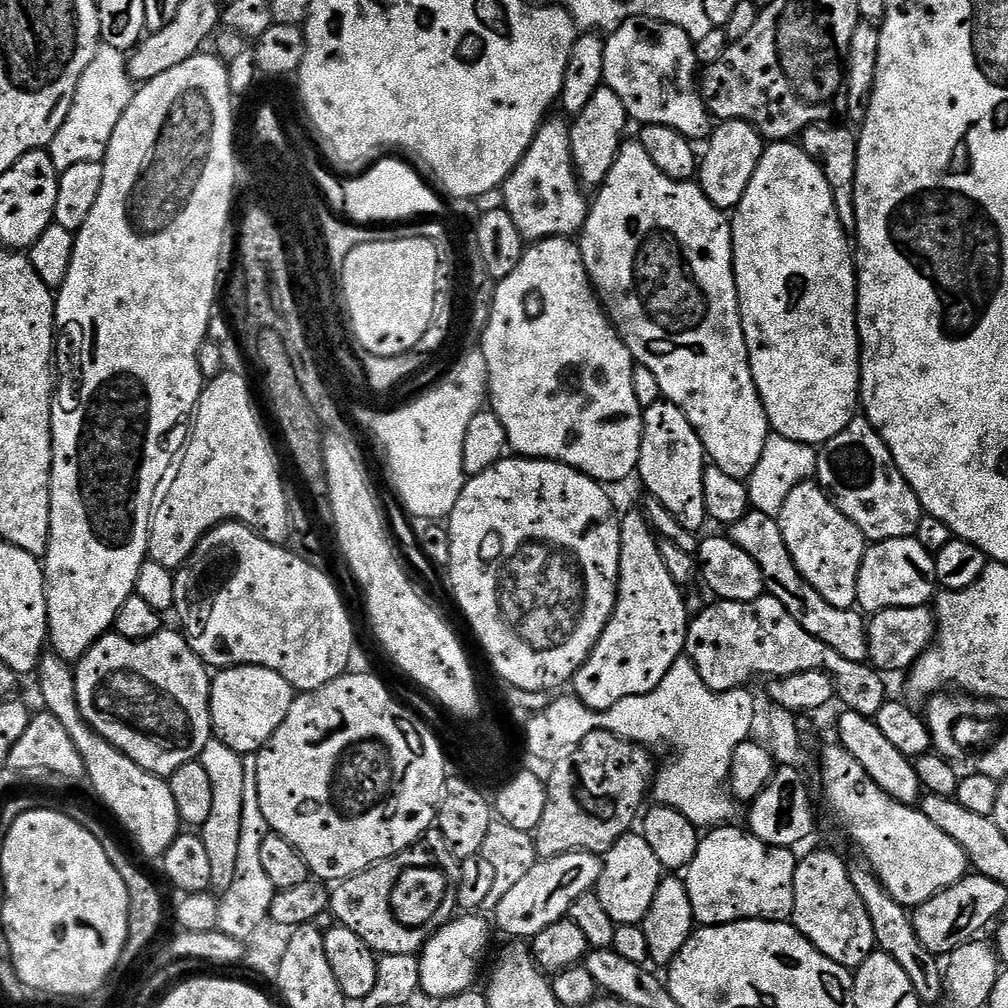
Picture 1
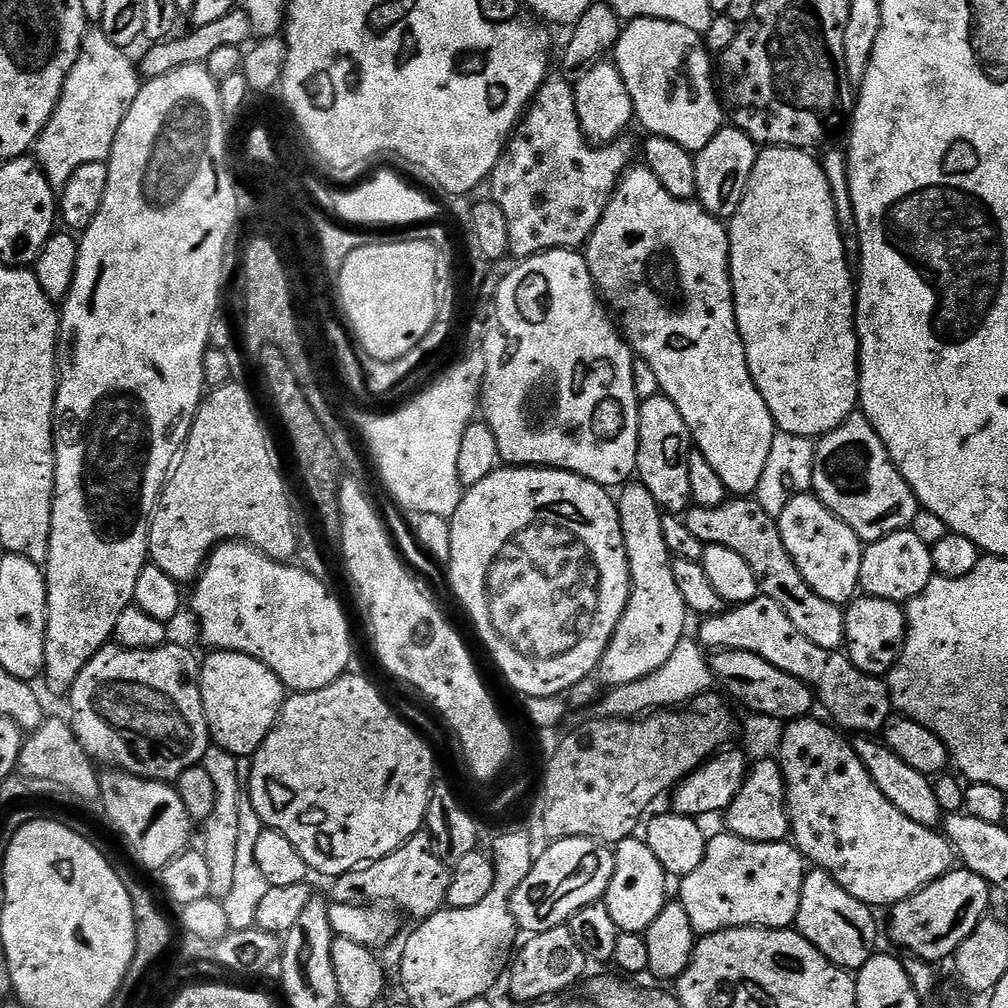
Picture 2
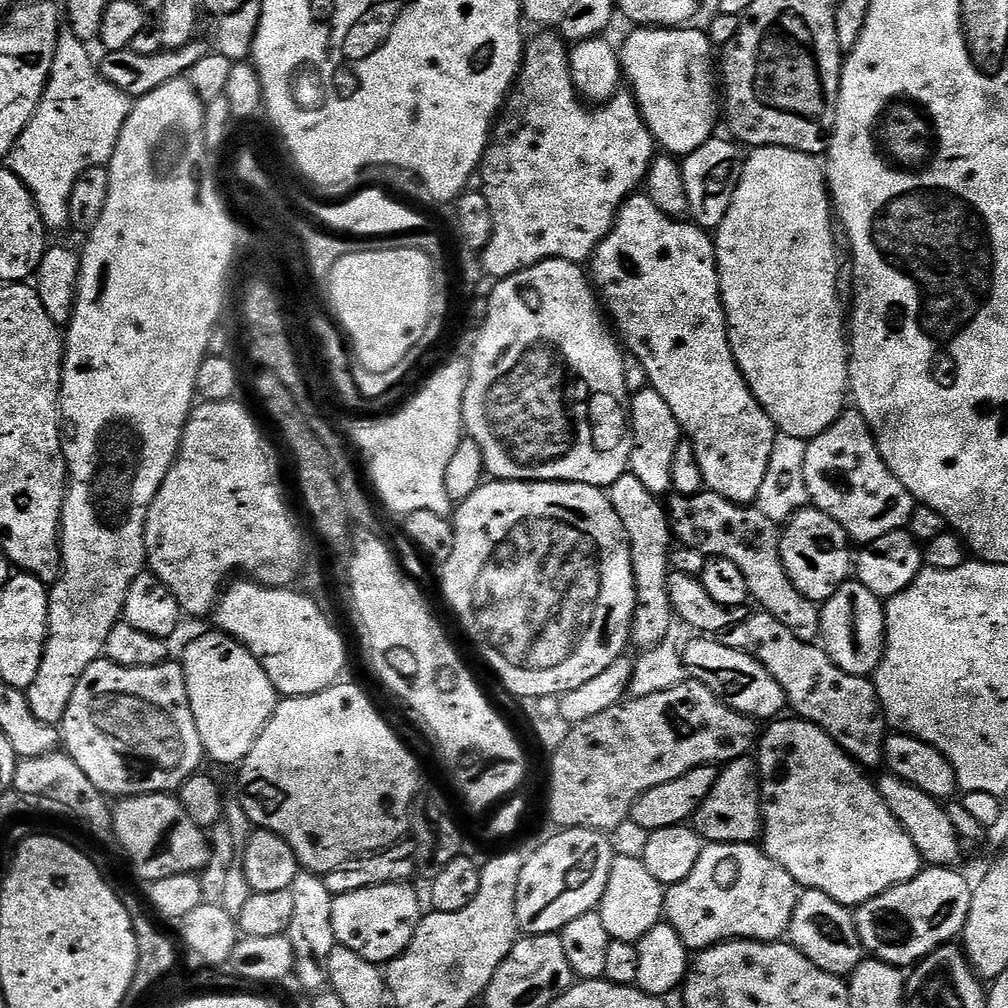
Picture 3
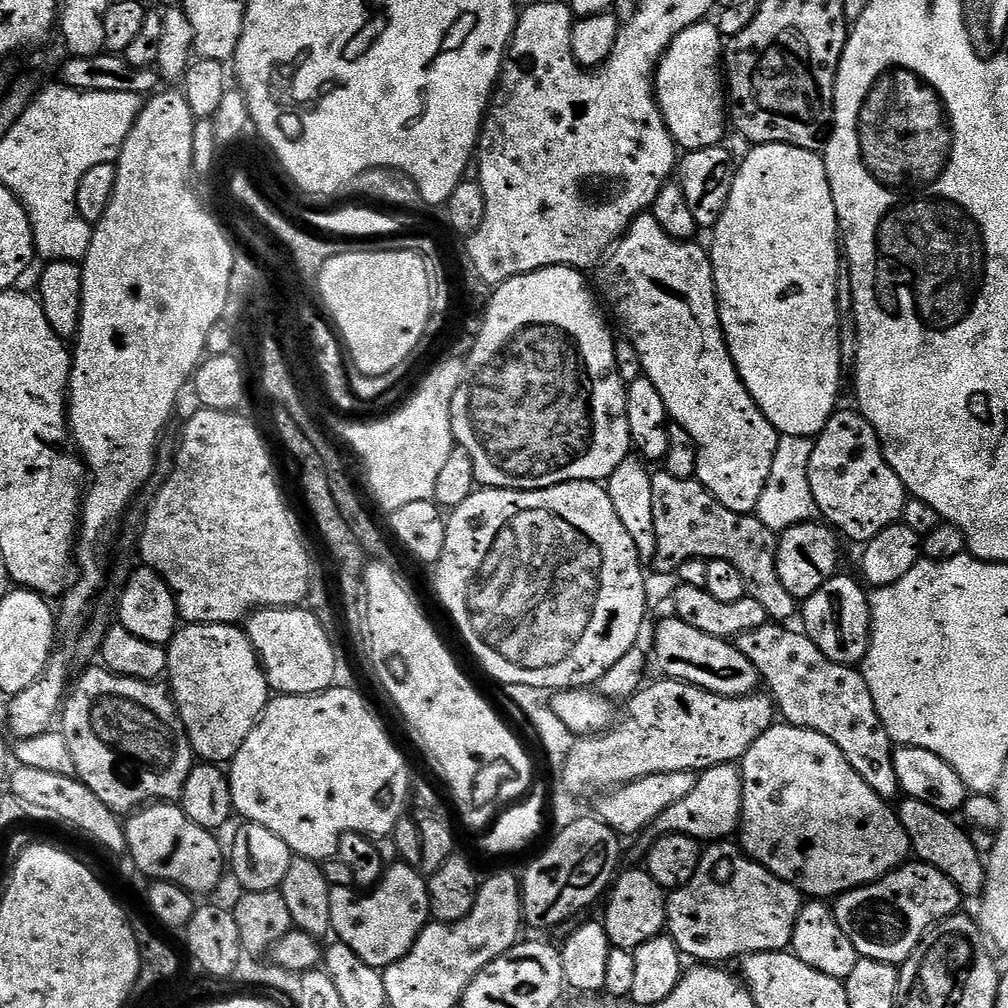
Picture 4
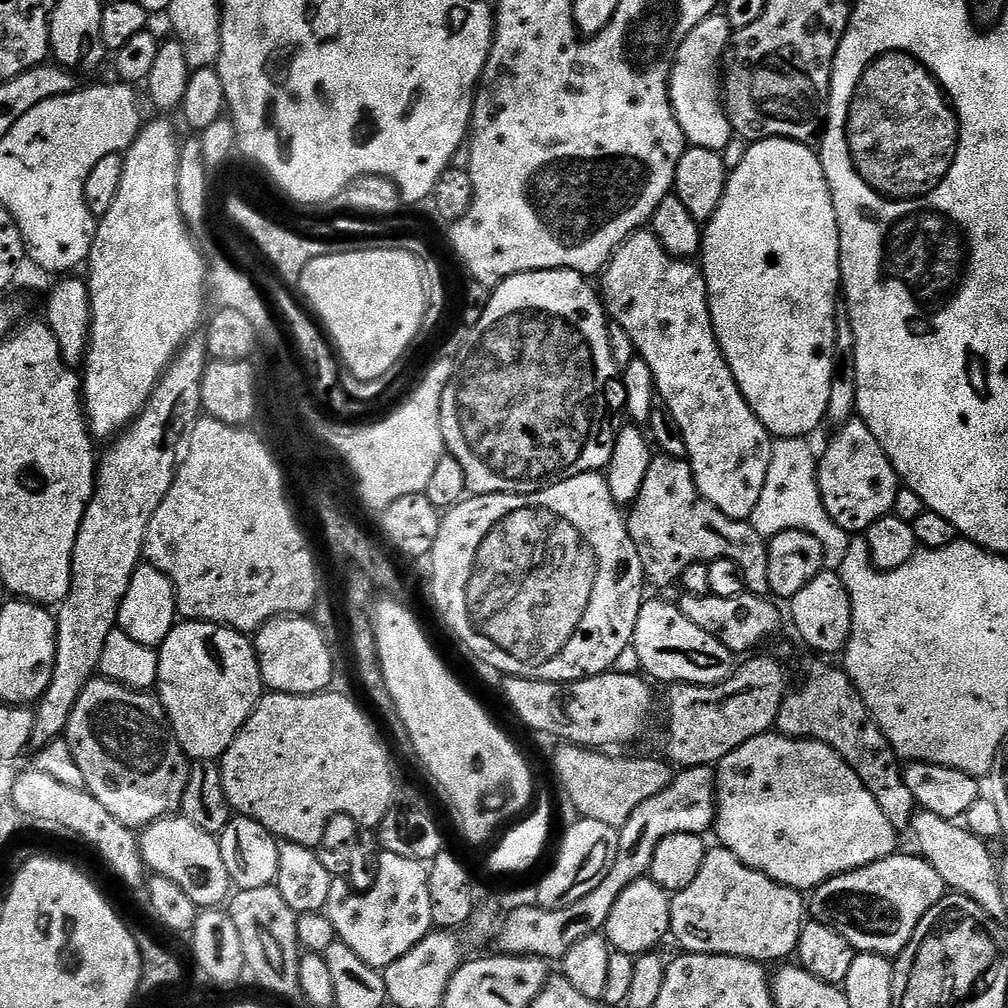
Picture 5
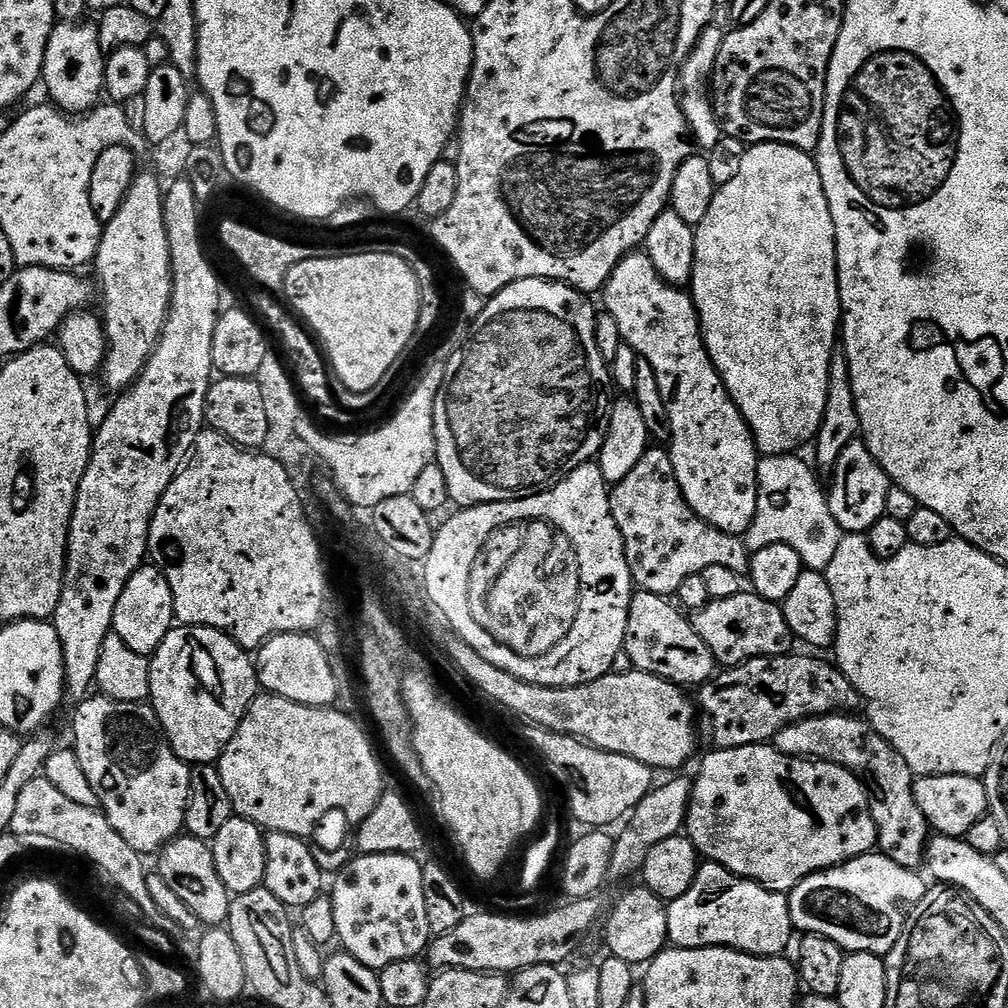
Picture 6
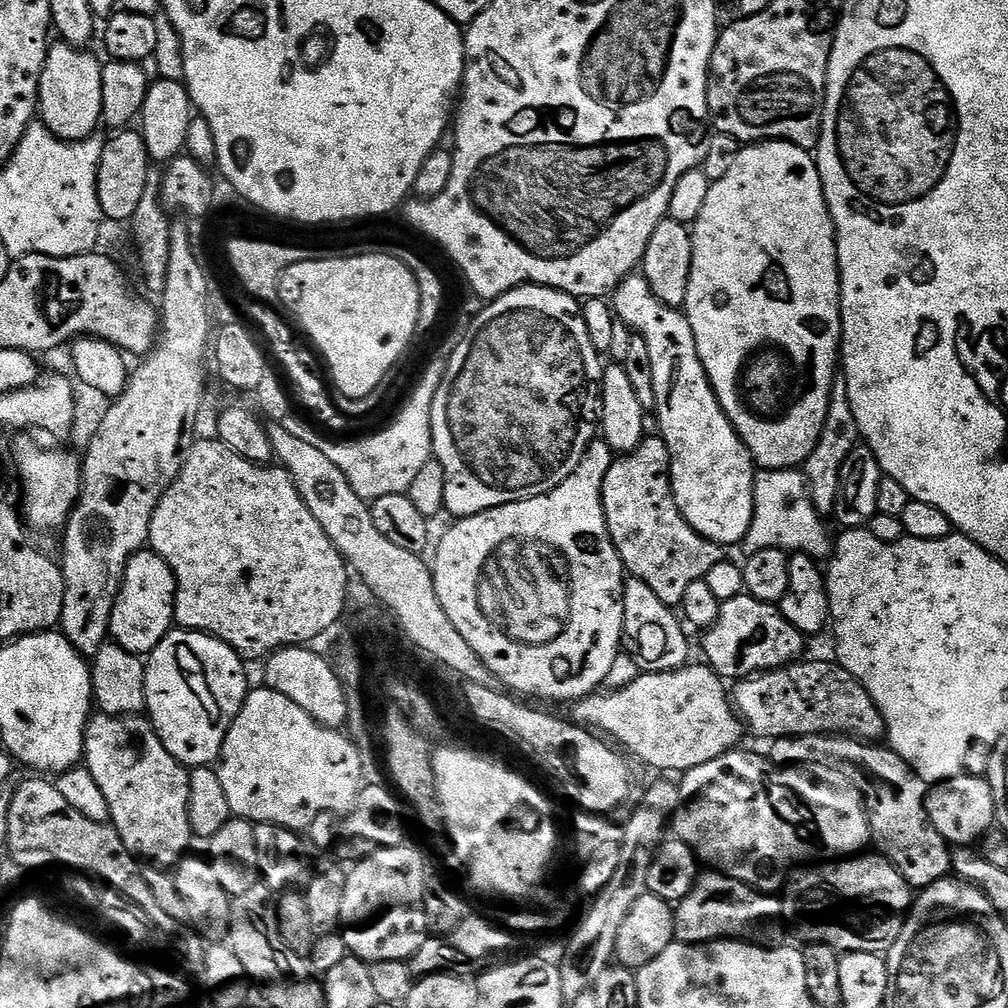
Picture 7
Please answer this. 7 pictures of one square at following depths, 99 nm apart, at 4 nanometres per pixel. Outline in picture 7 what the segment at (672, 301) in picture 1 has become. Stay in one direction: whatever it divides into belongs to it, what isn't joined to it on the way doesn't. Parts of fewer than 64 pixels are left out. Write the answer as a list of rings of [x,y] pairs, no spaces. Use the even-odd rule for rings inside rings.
[[[643,274],[627,276],[617,284],[610,303],[617,319],[635,335],[642,337],[650,349],[650,363],[654,366],[654,415],[660,423],[659,435],[668,443],[672,455],[672,493],[682,518],[686,518],[688,525],[710,542],[721,546],[739,545],[746,538],[754,518],[754,482],[758,469],[742,438],[734,430],[730,418],[722,410],[710,386],[710,378],[706,378],[706,370],[702,366],[702,358],[698,358],[698,346],[694,342],[694,330],[688,317],[681,309],[662,303],[654,290],[650,290],[650,282],[646,282]]]

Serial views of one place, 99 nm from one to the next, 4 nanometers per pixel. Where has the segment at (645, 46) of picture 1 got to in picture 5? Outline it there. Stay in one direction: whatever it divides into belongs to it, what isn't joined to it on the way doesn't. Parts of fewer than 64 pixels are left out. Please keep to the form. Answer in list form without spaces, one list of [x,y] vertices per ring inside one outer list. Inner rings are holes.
[[[724,14],[707,16],[682,42],[672,61],[672,77],[668,93],[678,126],[684,131],[685,141],[693,148],[705,148],[723,153],[724,147],[734,140],[732,124],[722,103],[722,61],[728,51],[734,29]]]

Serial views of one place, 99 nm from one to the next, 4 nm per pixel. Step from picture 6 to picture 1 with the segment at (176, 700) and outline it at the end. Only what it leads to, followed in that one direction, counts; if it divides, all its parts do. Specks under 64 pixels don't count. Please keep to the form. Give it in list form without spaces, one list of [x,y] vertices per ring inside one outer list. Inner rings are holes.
[[[234,666],[219,669],[212,676],[210,714],[215,739],[230,750],[239,753],[259,753],[266,741],[286,722],[294,699],[294,689],[282,674],[266,670],[262,666]]]

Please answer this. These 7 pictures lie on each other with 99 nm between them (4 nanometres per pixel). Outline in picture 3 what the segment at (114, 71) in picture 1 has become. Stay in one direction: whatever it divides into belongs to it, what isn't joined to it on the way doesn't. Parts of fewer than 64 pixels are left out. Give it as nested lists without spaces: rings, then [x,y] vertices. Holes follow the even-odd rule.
[[[70,30],[61,31],[56,47],[56,57],[50,70],[50,78],[46,90],[40,99],[38,110],[6,157],[6,167],[30,190],[34,202],[44,219],[44,227],[52,228],[69,227],[70,194],[74,190],[74,182],[87,168],[98,168],[107,165],[111,160],[120,132],[126,126],[129,114],[132,113],[133,97],[128,96],[118,86],[114,86],[104,76],[100,75],[97,61],[92,61],[88,53],[89,45],[78,39]]]

